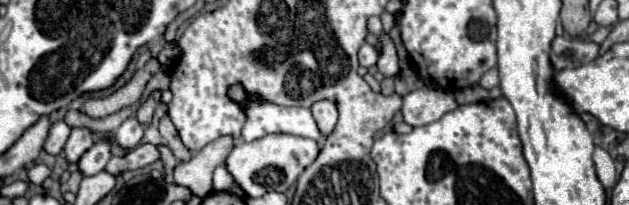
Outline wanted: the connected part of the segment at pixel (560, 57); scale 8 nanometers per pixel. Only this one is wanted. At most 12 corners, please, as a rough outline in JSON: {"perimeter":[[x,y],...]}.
{"perimeter":[[557,36],[553,70],[579,68],[595,60],[593,42]]}

